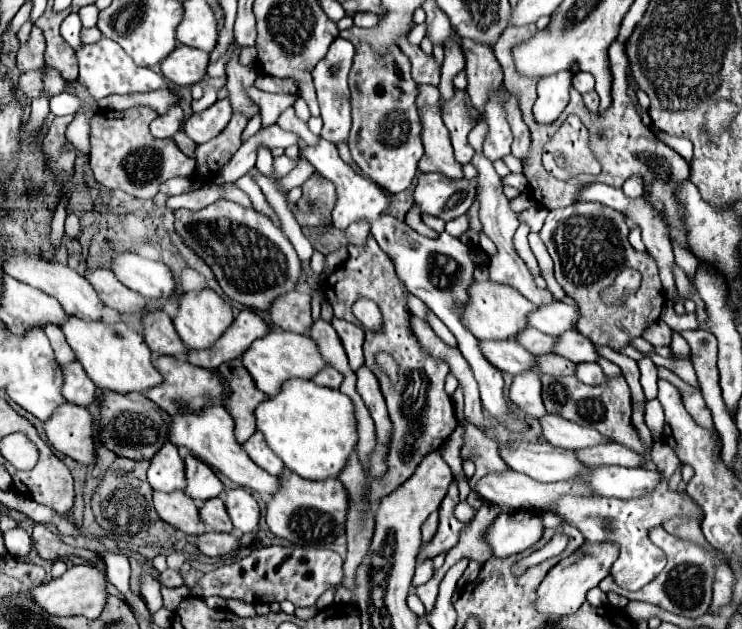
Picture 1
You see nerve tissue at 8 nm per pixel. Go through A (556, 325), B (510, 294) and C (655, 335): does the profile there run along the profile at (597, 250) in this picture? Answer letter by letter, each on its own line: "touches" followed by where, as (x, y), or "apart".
A: touches (579, 315)
B: apart
C: touches (649, 325)

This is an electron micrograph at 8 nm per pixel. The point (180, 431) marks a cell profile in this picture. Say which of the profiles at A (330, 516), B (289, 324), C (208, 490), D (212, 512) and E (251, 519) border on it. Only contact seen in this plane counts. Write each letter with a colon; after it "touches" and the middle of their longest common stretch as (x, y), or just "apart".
A: touches (277, 488)
B: apart
C: touches (202, 462)
D: apart
E: touches (246, 488)

